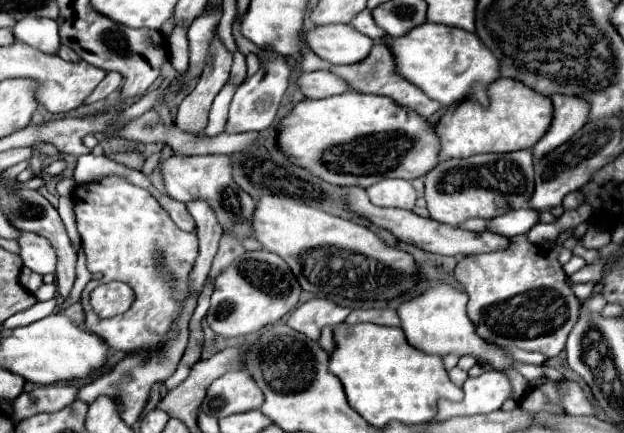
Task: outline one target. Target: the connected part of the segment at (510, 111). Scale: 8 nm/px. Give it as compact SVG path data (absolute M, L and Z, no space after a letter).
M500 77L490 91L490 105L482 107L476 99L466 99L458 105L450 105L444 117L438 121L440 135L440 159L468 157L476 153L512 153L520 149L532 149L552 123L552 99L536 93L520 81Z

